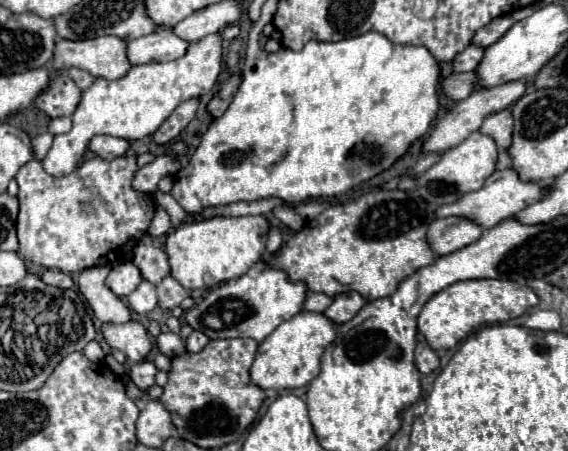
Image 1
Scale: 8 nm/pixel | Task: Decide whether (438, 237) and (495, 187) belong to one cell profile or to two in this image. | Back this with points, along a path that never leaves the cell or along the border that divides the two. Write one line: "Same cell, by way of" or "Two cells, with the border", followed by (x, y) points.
Two cells, with the border (436, 218), (444, 219), (448, 216), (466, 216), (474, 220), (475, 223), (478, 223), (484, 230)

